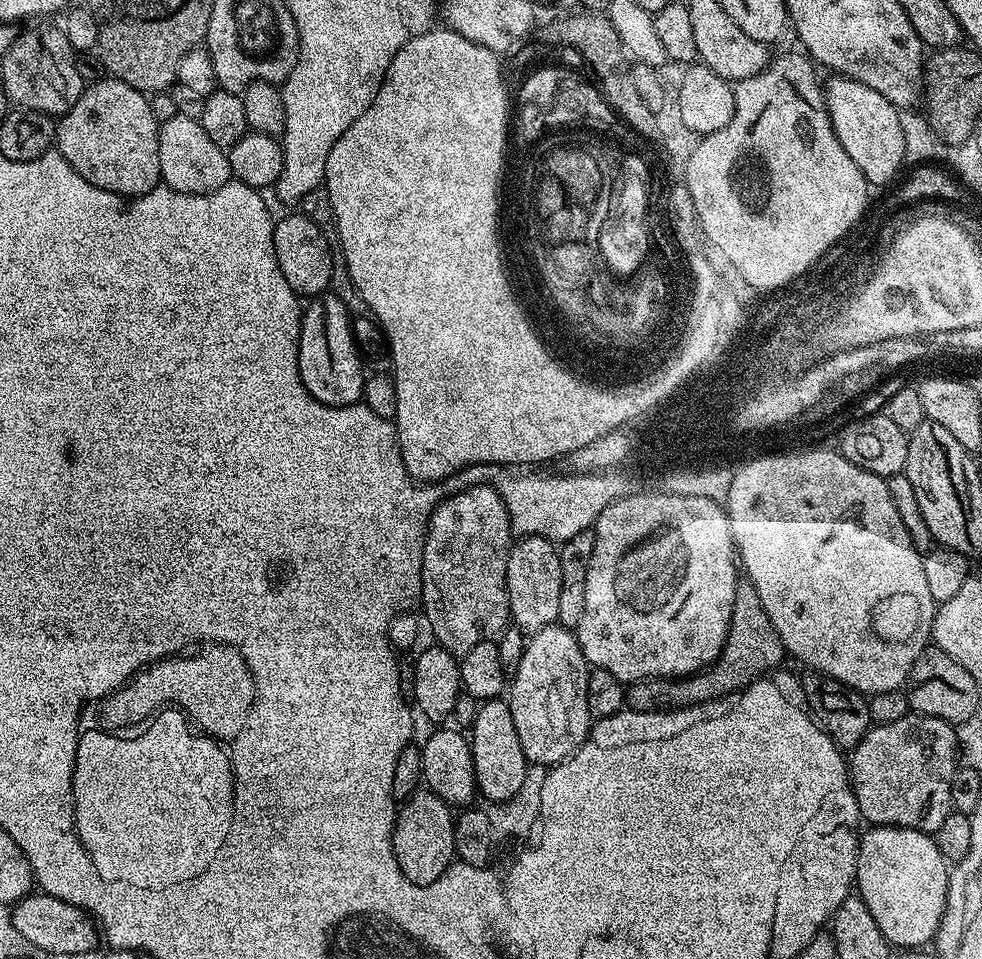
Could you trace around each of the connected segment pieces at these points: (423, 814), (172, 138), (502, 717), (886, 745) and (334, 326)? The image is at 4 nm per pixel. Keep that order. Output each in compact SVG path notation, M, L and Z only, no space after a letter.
M417 790L399 805L396 813L396 825L392 831L392 849L394 858L398 858L398 866L402 870L405 881L409 884L435 884L447 873L448 867L456 860L454 846L454 812L442 798L433 792Z
M179 114L160 125L158 166L161 181L173 192L213 192L233 179L227 151L211 140L199 120Z
M507 699L485 700L480 704L470 729L470 743L479 795L485 796L492 802L499 802L504 795L511 802L515 801L524 788L524 779L528 776L530 763L522 752L522 745L511 717L511 706Z
M919 714L869 727L850 752L850 779L861 817L872 826L916 828L935 834L953 811L951 788L958 769L956 732L945 720Z
M321 294L307 301L300 318L300 345L298 346L298 370L306 390L318 402L341 408L347 404L361 403L364 395L366 371L360 365L360 352L356 349L356 340L352 337L352 324L348 321L349 305L344 304L335 294Z

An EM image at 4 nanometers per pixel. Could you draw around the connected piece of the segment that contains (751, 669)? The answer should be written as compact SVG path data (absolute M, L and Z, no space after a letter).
M736 612L736 620L730 618L730 630L726 634L724 649L713 664L709 664L704 671L697 672L691 679L659 676L636 680L633 684L627 685L626 704L637 714L643 712L655 714L685 707L686 702L691 700L696 702L718 700L721 696L731 694L728 688L733 692L740 691L753 681L760 680L771 668L778 667L783 660L786 660L784 644L780 640L778 630L774 630L774 622L770 622L770 614L756 612L756 620L744 620L744 616Z

